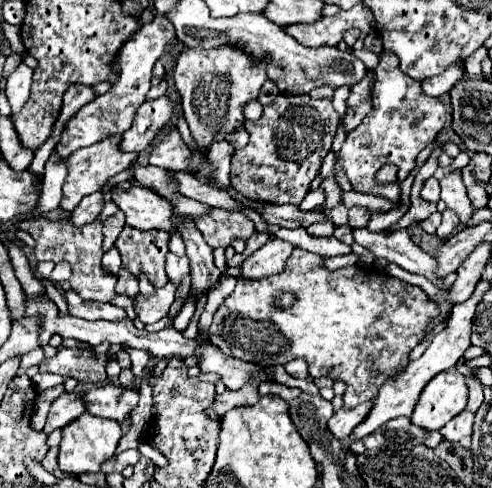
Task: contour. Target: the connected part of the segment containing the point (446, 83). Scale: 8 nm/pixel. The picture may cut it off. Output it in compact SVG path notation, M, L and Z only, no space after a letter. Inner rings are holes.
M449 67L443 75L437 77L429 77L427 81L423 81L423 93L431 95L431 97L441 97L445 93L449 93L453 89L453 85L463 77L463 69L461 67Z

